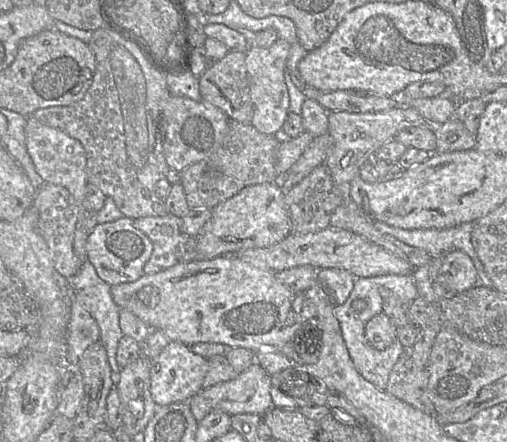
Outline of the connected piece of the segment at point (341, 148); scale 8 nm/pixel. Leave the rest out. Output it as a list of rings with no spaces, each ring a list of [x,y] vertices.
[[[413,107],[393,108],[378,113],[329,112],[328,132],[331,135],[331,144],[325,165],[345,201],[350,200],[351,181],[366,162],[372,161],[376,151],[401,130],[419,126],[431,126],[431,123]]]

